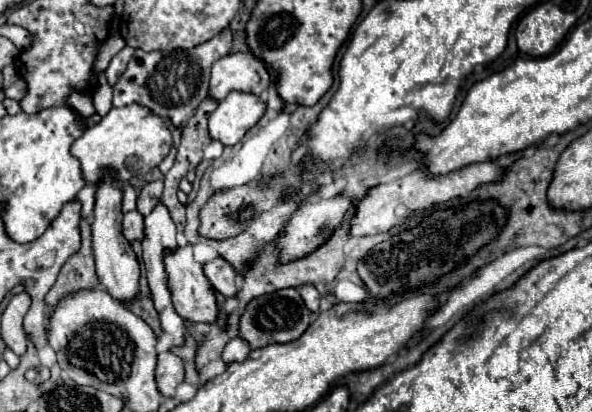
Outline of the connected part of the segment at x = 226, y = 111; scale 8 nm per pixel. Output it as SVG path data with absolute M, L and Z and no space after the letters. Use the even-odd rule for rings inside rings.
M232 91L210 115L210 137L222 145L236 145L266 111L266 103L258 95Z

